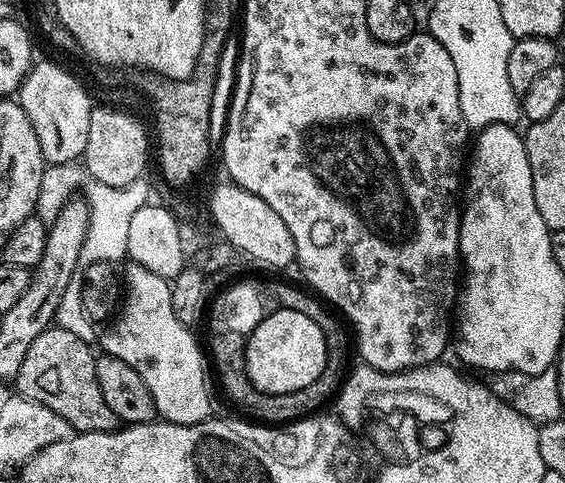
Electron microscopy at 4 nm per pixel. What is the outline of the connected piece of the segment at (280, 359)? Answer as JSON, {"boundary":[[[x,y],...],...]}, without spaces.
{"boundary":[[[274,309],[245,338],[243,361],[253,387],[266,395],[285,395],[309,387],[327,366],[325,335],[309,315],[292,309]]]}

